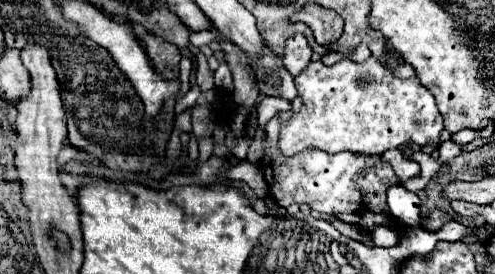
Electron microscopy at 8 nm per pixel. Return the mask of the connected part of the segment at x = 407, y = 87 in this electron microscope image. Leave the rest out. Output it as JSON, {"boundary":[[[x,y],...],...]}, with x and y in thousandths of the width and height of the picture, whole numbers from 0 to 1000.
{"boundary":[[[745,204],[737,226],[717,234],[697,212],[673,241],[653,241],[648,226],[628,226],[620,255],[596,277],[596,321],[612,365],[612,394],[564,467],[564,547],[572,569],[592,569],[612,540],[644,540],[669,562],[685,547],[709,547],[717,562],[774,562],[790,540],[810,540],[830,511],[834,526],[887,526],[887,489],[895,474],[891,416],[879,387],[875,343],[846,314],[842,285],[802,285],[782,255],[762,212]]]}

